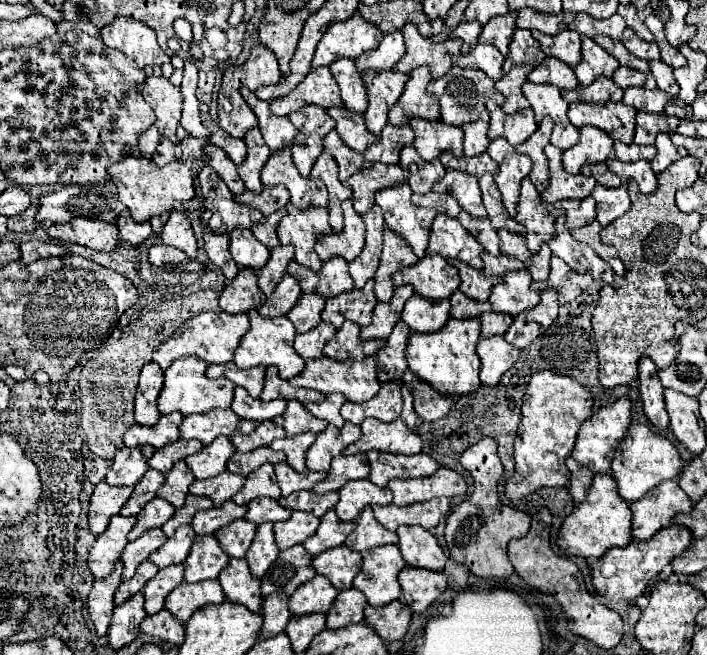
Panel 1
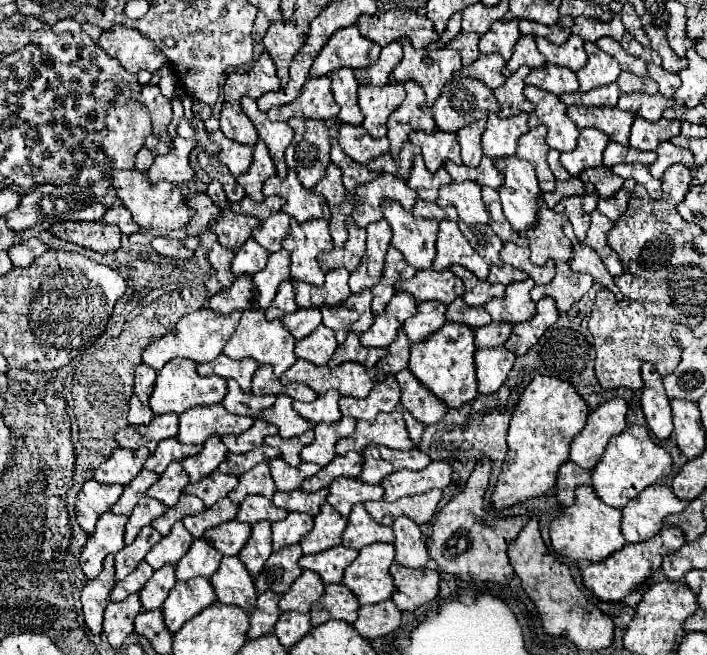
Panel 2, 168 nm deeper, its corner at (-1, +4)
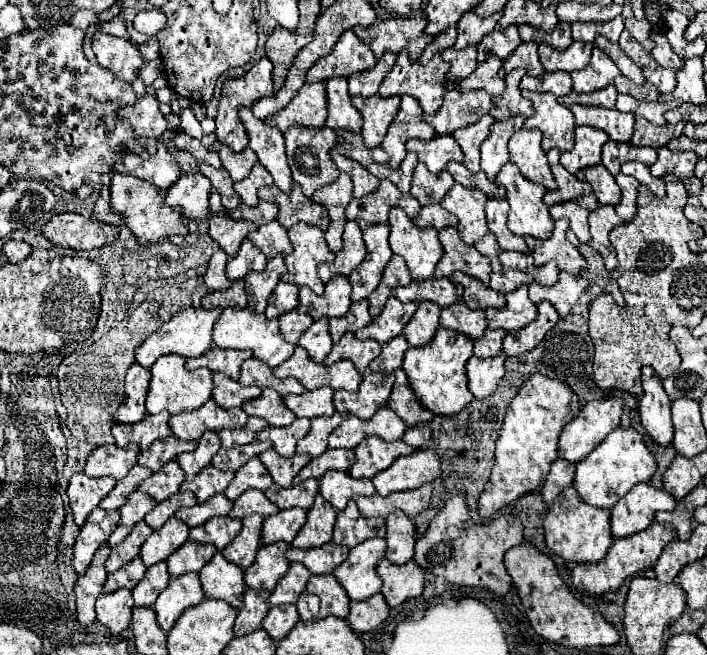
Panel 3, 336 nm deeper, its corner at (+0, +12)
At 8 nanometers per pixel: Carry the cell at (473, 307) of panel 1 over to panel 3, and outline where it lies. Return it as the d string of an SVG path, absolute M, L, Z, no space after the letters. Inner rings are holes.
M459 302L459 304L455 304L455 308L445 308L441 312L439 326L461 332L461 334L469 336L471 340L477 340L483 336L485 328L487 328L487 318L485 318L485 312L471 310L471 308L467 308L467 304Z

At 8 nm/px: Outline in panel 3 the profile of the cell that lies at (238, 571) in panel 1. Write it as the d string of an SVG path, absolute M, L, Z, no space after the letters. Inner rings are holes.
M217 552L199 572L199 580L205 592L205 598L223 600L235 610L243 604L243 570L223 558L221 552Z

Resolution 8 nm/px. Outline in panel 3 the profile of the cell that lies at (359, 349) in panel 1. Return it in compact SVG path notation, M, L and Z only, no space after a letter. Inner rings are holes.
M347 332L347 336L343 336L343 340L339 340L339 344L333 344L327 360L323 362L325 366L331 366L339 360L351 360L357 368L359 374L363 374L363 370L369 366L369 362L373 358L377 358L381 354L381 344L375 340L357 340L351 332Z

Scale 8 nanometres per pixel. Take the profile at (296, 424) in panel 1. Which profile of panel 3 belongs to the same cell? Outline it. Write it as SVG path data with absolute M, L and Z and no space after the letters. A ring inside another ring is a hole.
M265 388L259 398L247 400L241 408L249 416L265 418L269 422L269 426L287 426L295 420L295 414L287 412L287 406L283 404L283 398L273 388Z

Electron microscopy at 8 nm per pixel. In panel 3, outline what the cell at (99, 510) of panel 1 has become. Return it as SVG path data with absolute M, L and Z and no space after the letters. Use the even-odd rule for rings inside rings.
M83 472L75 474L69 482L69 506L73 512L75 524L81 528L87 514L99 506L99 502L113 490L113 478L89 478Z

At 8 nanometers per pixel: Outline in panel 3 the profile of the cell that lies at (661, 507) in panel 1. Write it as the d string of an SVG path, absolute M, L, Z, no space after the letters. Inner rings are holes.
M637 484L611 508L611 534L613 538L625 538L645 530L655 512L673 510L675 498L665 490L657 490L651 484Z

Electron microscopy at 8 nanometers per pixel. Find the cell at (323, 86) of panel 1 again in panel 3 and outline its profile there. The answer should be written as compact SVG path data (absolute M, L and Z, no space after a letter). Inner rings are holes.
M325 82L319 84L303 84L299 94L283 108L283 112L265 120L265 124L287 132L291 126L307 126L307 128L323 128L327 118L327 92Z

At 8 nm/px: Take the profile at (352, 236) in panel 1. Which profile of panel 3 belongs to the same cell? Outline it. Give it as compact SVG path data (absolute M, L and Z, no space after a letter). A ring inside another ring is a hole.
M355 222L345 224L343 232L343 250L337 254L337 260L333 264L323 264L319 268L319 278L323 284L327 284L335 276L349 276L351 270L359 266L359 262L365 260L365 244L361 238L361 228Z

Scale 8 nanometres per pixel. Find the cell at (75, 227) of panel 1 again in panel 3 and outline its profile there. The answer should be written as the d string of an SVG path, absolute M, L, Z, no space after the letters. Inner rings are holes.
M55 214L41 234L55 246L71 250L93 250L103 244L111 244L119 238L119 226L103 224L79 214Z

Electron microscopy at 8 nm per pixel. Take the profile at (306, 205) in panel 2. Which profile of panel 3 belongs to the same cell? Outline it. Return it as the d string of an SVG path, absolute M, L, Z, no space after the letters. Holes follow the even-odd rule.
M299 184L293 186L291 196L283 196L283 192L279 192L279 188L271 186L271 188L261 188L259 190L259 198L267 200L267 202L275 202L279 206L279 224L283 224L283 228L291 228L297 222L307 222L313 224L317 228L321 228L323 232L329 226L329 216L327 210L319 204L315 204L313 200L307 200L307 196L303 196Z

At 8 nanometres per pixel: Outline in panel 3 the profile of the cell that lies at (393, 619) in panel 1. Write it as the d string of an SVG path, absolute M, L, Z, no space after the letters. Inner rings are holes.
M373 594L363 602L351 602L351 610L345 620L355 634L363 634L377 628L387 616L389 616L387 602L383 600L381 594Z

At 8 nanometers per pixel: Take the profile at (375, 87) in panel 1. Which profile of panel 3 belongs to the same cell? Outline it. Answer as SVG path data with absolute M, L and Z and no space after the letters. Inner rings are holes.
M371 96L367 100L355 100L351 98L351 104L361 112L363 116L363 144L367 148L381 146L389 124L395 120L399 112L399 96L393 96L389 100L383 100L381 96Z

